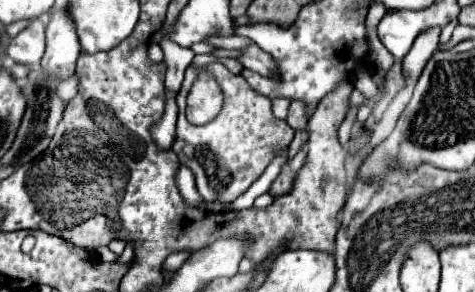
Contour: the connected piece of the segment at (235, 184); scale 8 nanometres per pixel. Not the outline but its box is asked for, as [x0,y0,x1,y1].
[173,63,293,203]

